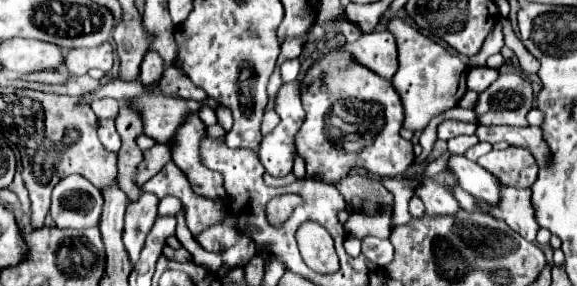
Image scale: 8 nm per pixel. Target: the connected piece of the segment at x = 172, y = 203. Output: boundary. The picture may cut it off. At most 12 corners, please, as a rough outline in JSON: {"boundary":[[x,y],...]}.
{"boundary":[[173,196],[159,202],[159,216],[175,216],[181,202]]}

